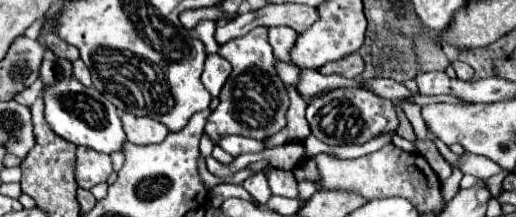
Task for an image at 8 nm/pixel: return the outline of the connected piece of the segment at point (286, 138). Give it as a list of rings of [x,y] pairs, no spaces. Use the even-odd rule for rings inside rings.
[[[288,87],[288,93],[290,93],[288,125],[280,133],[276,133],[272,139],[266,139],[264,149],[278,147],[278,145],[284,145],[284,143],[290,143],[290,141],[304,141],[310,135],[310,127],[308,127],[308,121],[304,117],[306,101],[298,95],[298,91],[294,87]]]

